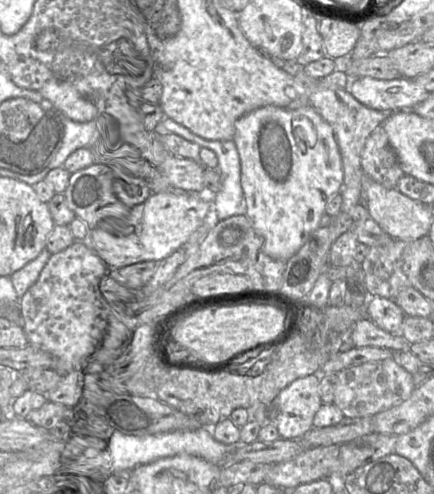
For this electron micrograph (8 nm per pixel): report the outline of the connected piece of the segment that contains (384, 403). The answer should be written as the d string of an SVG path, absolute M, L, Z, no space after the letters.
M394 358L371 361L343 369L337 374L334 405L347 418L372 417L406 401L416 388L411 374Z

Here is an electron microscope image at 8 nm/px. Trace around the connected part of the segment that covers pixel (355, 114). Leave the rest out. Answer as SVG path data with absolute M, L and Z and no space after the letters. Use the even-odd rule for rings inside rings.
M279 58L271 59L277 66L291 74L295 81L305 89L309 98L309 105L332 127L340 149L344 171L344 182L340 192L342 195L340 211L348 213L352 217L354 207L361 203L362 198L361 181L364 172L361 166L361 157L366 140L379 125L396 111L378 111L368 108L358 102L349 91L338 87L325 86L322 79L307 75L304 71L305 66L300 66L297 62L287 62Z

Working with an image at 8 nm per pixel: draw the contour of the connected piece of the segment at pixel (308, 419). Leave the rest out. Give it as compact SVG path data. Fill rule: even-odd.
M320 375L296 379L267 406L267 421L276 426L280 438L299 440L313 427L313 418L323 404Z

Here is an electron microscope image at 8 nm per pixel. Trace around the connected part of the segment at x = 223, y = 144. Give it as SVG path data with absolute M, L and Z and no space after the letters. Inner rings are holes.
M166 114L163 116L161 126L163 129L172 131L216 154L218 158L217 170L221 176L222 188L213 198L211 218L221 221L231 216L244 214L241 164L234 141L204 139Z

